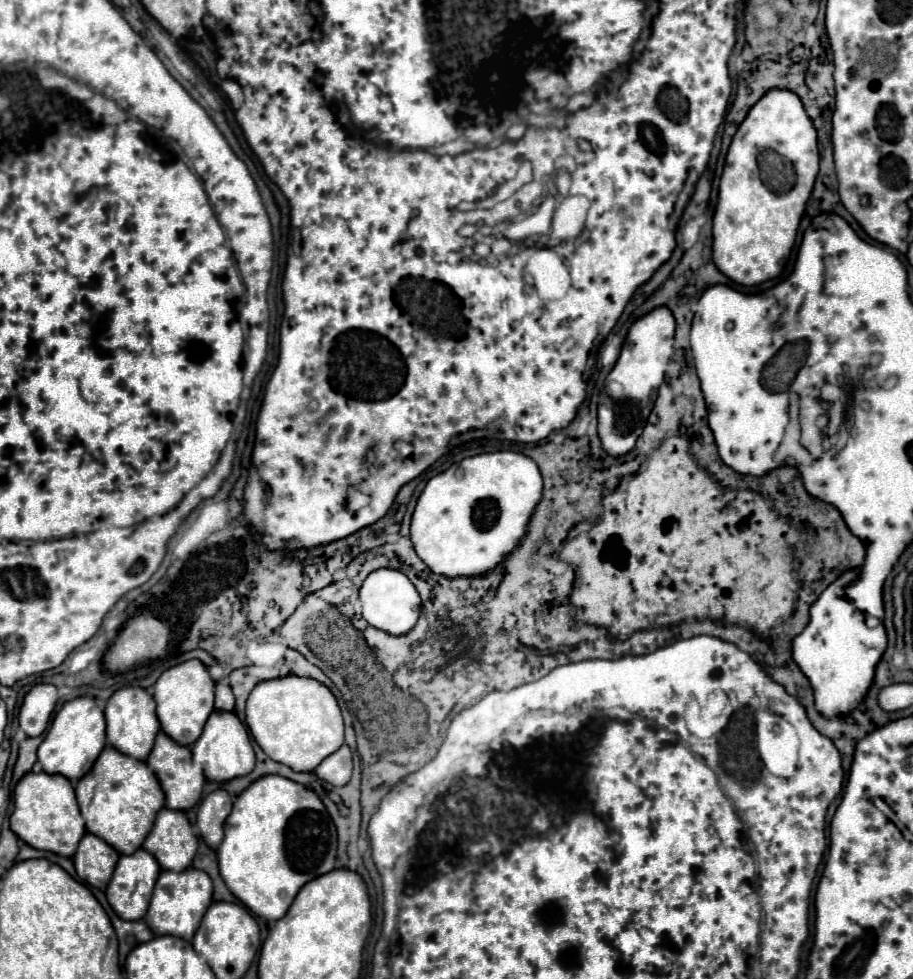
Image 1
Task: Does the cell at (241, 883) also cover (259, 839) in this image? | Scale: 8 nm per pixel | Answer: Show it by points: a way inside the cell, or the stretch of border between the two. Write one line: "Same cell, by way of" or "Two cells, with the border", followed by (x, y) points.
Same cell, by way of (231, 883), (236, 864)

